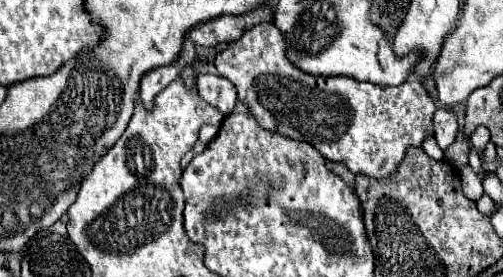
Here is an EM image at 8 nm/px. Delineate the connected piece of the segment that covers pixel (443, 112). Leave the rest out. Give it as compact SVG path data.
M437 109L435 111L435 139L437 139L437 145L445 151L453 141L455 141L455 135L457 135L457 119L453 115L451 109Z

